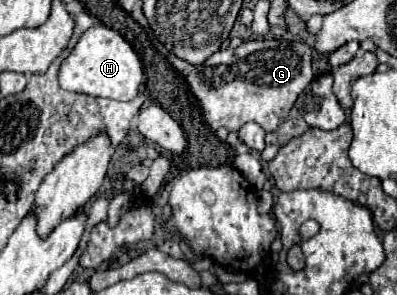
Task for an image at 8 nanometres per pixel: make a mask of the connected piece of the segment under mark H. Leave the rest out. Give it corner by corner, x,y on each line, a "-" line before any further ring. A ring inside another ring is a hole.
93,26
85,30
71,50
71,54
61,62
59,68
59,86
69,92
83,92
89,96
103,96
115,100
131,100
137,96
143,84
143,70
137,54
133,54
127,40
107,28
107,26

